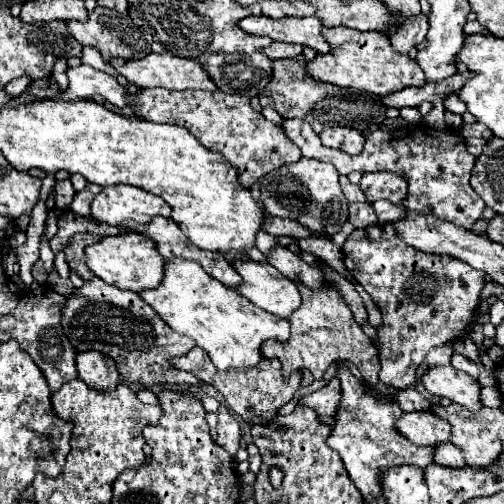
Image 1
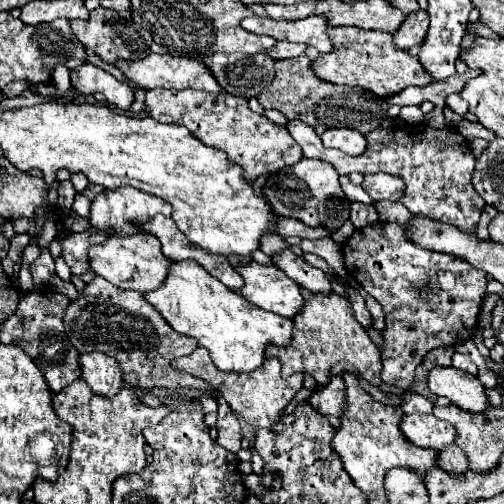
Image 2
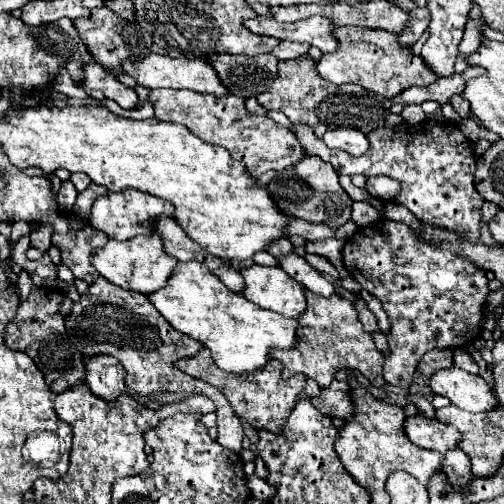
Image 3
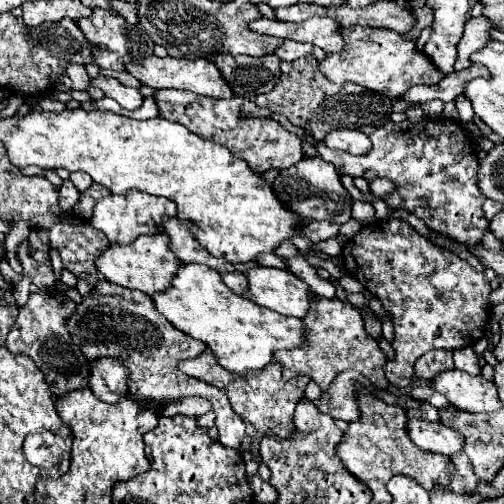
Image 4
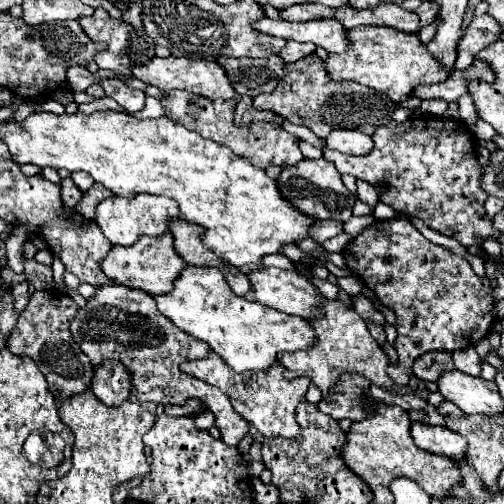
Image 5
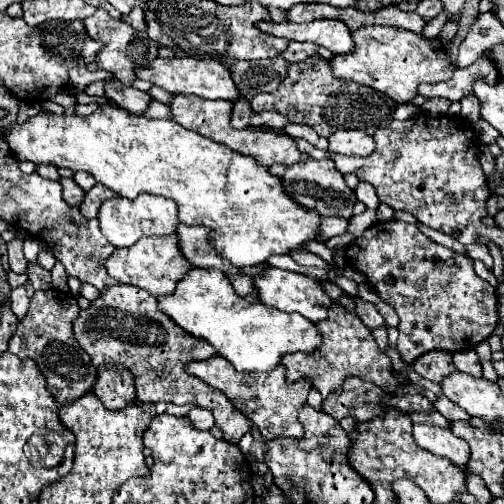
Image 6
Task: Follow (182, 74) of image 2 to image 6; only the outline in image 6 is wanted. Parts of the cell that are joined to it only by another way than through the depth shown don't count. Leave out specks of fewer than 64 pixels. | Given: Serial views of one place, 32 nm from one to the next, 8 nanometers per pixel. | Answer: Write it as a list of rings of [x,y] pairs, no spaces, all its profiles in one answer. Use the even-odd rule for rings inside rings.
[[[156,58],[152,66],[138,68],[136,76],[140,80],[148,80],[160,86],[166,92],[186,92],[186,94],[196,94],[200,98],[208,98],[208,100],[222,98],[228,102],[236,102],[236,98],[240,96],[240,92],[236,90],[232,82],[232,74],[228,72],[228,68],[224,68],[224,64],[212,58],[202,58],[202,60],[198,58]]]

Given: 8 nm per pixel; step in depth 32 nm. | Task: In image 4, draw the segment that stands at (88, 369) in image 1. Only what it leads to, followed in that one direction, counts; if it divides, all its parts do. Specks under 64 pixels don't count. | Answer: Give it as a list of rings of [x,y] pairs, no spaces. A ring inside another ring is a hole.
[[[104,358],[90,362],[90,376],[88,388],[104,402],[116,404],[118,400],[128,396],[128,370],[120,364],[120,360]]]

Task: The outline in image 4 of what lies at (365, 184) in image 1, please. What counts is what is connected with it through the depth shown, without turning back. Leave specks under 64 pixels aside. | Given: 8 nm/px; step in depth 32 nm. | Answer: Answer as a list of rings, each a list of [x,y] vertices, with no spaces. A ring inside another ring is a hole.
[[[378,178],[378,180],[372,180],[370,184],[370,192],[376,196],[376,198],[384,198],[388,194],[392,194],[396,190],[396,184],[392,184],[390,180],[384,180],[384,178]]]

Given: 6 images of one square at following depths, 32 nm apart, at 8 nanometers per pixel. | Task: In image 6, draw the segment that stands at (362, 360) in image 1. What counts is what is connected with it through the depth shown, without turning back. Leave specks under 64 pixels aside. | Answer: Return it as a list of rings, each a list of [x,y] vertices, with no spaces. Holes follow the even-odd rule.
[[[332,302],[332,308],[328,308],[328,320],[316,324],[318,324],[318,332],[322,334],[320,348],[316,348],[316,352],[288,354],[282,360],[282,364],[286,366],[288,382],[308,378],[312,380],[314,388],[320,390],[322,398],[326,398],[330,392],[340,388],[348,376],[360,376],[368,382],[374,382],[388,393],[393,393],[400,386],[392,374],[390,364],[386,364],[386,368],[380,368],[380,348],[356,312],[348,312],[342,304]]]

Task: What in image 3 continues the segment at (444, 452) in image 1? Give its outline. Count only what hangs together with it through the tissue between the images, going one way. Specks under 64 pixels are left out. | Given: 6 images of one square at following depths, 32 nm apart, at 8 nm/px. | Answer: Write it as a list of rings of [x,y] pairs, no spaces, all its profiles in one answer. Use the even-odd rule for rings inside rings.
[[[454,448],[452,452],[444,454],[443,470],[452,482],[452,486],[458,486],[458,488],[468,484],[468,480],[472,478],[470,460],[460,448]]]

